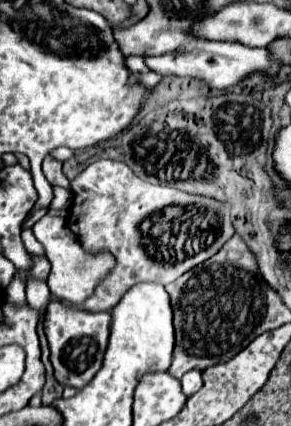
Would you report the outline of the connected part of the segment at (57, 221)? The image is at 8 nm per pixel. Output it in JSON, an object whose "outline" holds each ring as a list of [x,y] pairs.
{"outline":[[[44,215],[40,221],[36,221],[32,231],[36,239],[42,243],[48,261],[52,263],[52,269],[48,275],[48,287],[52,295],[60,301],[66,301],[72,305],[84,303],[96,291],[96,287],[108,277],[108,271],[112,271],[112,267],[116,265],[116,259],[112,259],[110,251],[98,251],[98,253],[86,251],[76,239],[76,235],[68,231],[64,217]]]}

